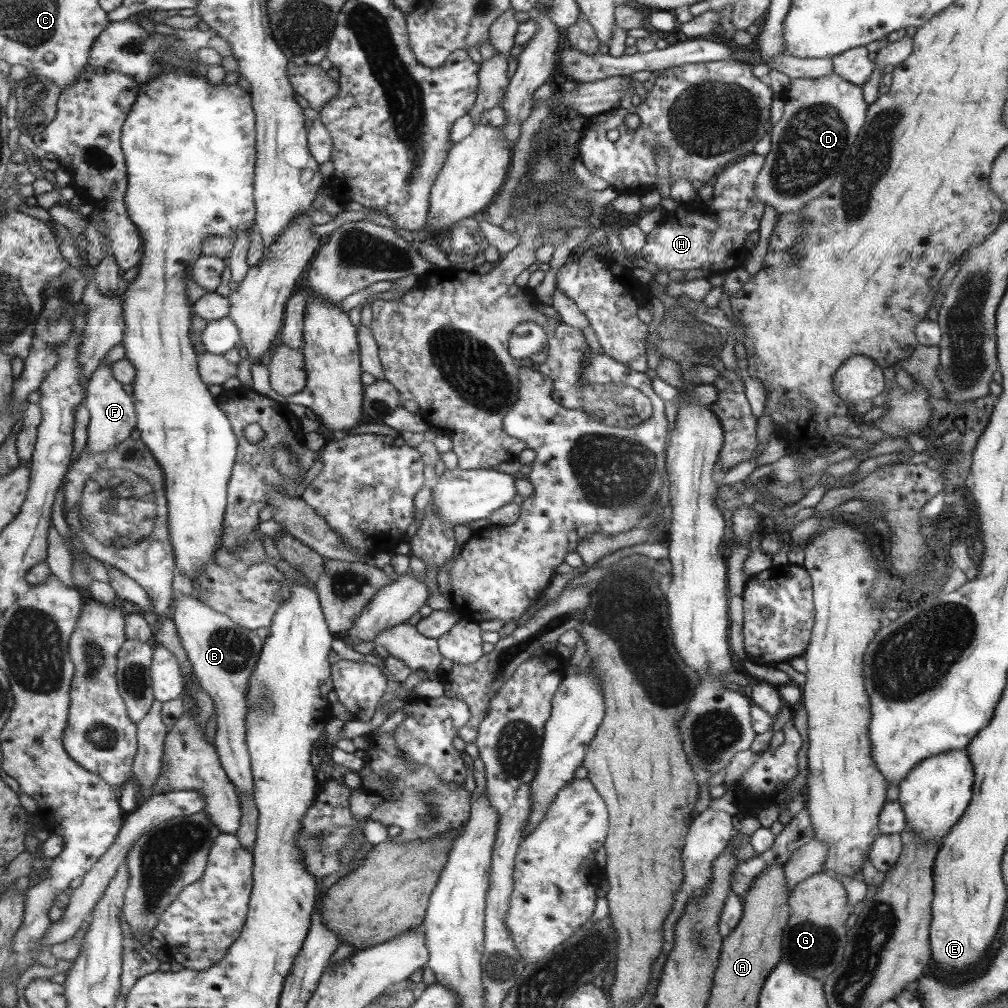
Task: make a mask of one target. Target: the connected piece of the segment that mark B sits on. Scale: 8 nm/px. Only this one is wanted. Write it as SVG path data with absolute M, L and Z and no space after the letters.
M178 594L174 597L174 622L177 625L178 635L181 636L182 647L186 649L186 656L192 671L198 682L198 685L205 690L212 698L215 705L216 714L218 715L218 729L214 740L222 769L225 771L226 777L234 784L235 788L242 790L242 794L253 796L254 779L251 770L251 759L246 745L246 726L244 721L245 704L247 694L247 682L254 671L254 667L258 664L263 641L256 635L256 631L248 630L242 626L238 626L236 622L232 622L228 616L220 614L210 608L210 605L200 601L196 597L186 594Z

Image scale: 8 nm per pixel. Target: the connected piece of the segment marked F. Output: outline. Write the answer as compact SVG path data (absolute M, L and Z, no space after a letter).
M112 363L102 365L94 373L87 394L85 407L92 413L92 422L88 428L90 431L88 447L94 453L106 453L118 449L118 445L130 439L130 432L137 426L137 411L133 396L128 395L124 383L116 379Z

